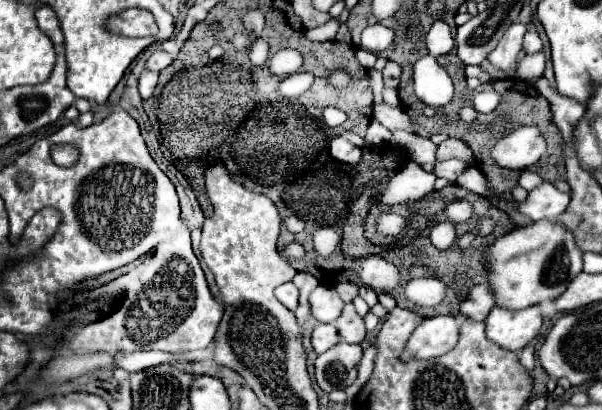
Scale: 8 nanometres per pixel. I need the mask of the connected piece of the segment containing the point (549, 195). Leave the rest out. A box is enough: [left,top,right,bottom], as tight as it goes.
[511,182,571,220]

